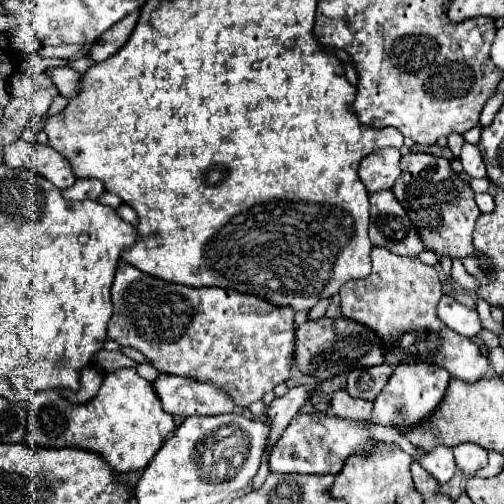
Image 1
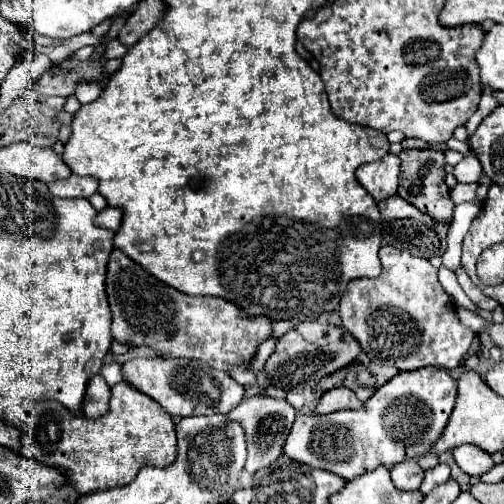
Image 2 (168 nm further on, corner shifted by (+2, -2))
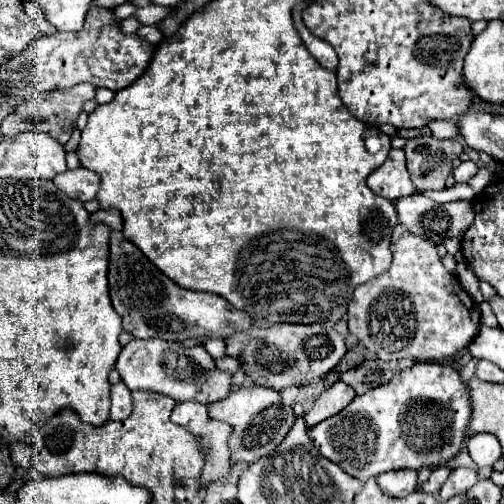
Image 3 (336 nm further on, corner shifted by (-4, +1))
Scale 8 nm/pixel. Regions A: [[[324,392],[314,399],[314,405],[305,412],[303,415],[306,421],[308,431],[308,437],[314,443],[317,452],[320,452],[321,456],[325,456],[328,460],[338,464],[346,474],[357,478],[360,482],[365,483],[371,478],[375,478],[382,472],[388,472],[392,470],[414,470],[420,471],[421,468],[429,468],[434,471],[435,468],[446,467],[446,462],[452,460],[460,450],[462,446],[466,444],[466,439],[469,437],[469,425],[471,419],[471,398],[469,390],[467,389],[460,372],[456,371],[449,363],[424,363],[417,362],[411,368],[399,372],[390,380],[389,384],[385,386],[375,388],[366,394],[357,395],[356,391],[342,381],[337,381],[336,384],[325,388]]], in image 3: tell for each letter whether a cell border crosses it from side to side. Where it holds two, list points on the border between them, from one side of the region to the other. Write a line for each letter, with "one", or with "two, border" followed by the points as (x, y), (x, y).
A: two, border (356, 394), (339, 411), (308, 428)

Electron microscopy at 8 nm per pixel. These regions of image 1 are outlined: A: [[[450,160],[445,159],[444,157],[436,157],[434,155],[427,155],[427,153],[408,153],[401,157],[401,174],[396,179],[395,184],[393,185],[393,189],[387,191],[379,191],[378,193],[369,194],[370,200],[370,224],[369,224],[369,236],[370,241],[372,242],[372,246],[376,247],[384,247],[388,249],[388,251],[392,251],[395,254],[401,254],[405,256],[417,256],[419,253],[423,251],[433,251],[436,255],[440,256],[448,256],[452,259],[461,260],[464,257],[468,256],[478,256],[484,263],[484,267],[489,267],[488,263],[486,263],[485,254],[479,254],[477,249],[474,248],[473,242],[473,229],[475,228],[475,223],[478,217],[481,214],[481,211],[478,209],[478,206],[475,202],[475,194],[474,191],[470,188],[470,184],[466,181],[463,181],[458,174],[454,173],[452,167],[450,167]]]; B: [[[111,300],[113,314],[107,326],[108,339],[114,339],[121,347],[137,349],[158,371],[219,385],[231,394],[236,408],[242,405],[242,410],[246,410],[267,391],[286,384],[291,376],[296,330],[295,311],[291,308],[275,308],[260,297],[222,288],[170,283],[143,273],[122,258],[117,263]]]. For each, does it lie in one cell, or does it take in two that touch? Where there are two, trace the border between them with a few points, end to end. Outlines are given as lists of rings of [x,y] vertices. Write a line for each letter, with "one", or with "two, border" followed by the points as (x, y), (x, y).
A: two, border (391, 190), (418, 230), (419, 236), (427, 249)
B: one

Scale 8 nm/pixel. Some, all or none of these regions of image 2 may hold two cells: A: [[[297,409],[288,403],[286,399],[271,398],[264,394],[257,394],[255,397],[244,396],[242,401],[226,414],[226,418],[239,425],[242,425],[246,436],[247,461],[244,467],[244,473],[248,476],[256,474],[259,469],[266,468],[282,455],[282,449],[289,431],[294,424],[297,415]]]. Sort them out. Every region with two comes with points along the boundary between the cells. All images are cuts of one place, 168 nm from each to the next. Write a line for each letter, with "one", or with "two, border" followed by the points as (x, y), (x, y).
A: one

